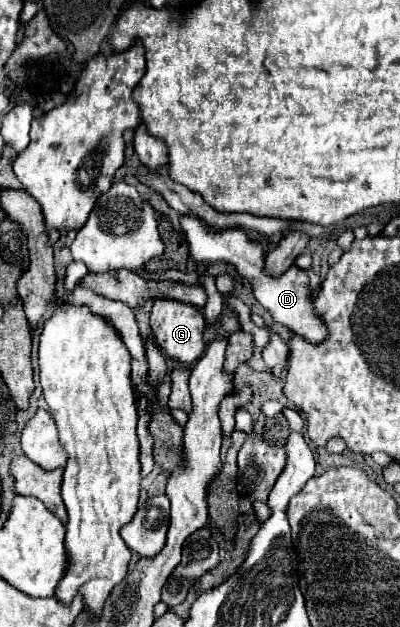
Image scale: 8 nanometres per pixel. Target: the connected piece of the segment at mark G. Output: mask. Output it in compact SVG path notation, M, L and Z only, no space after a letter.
M154 298L154 306L150 312L150 328L156 342L170 358L190 364L204 354L204 316L192 304L170 298Z

